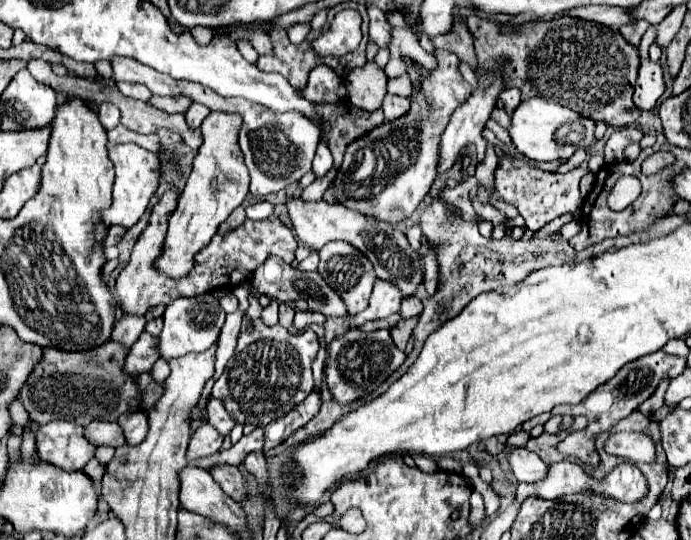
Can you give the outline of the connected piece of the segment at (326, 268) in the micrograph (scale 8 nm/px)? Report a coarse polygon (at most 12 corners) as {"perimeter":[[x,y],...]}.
{"perimeter":[[346,241],[318,251],[318,273],[348,313],[368,307],[372,263]]}

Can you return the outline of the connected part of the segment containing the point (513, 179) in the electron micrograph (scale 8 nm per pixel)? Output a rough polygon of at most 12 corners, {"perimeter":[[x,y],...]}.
{"perimeter":[[502,155],[490,189],[512,203],[528,229],[580,209],[586,165],[548,173]]}

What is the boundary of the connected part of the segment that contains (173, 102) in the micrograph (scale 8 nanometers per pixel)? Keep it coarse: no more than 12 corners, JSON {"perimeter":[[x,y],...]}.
{"perimeter":[[152,97],[150,105],[166,113],[186,113],[192,99]]}

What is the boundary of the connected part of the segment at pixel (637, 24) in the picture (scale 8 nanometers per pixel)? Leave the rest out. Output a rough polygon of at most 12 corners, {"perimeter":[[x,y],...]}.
{"perimeter":[[634,21],[620,27],[628,43],[638,45],[650,23]]}

